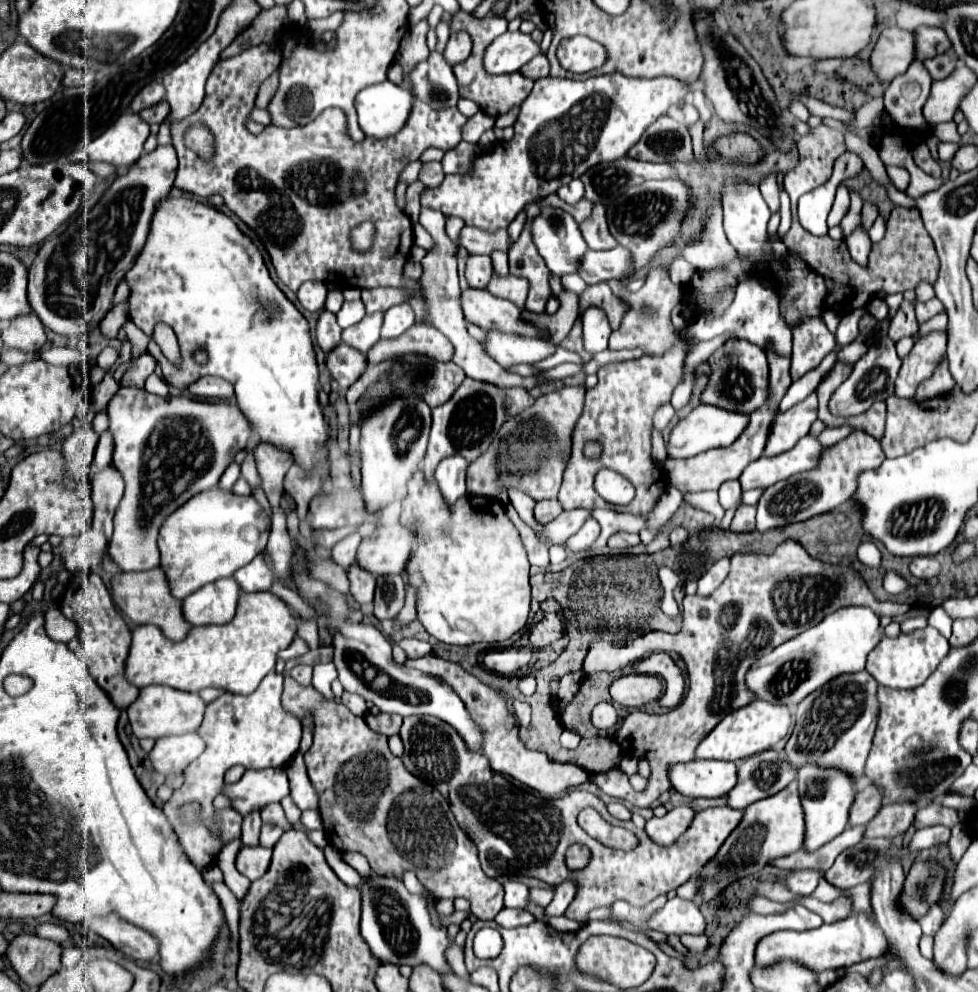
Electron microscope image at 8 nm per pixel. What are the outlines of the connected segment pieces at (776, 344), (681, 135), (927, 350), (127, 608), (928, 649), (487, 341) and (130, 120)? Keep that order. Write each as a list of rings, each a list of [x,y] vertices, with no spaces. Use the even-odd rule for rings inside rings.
[[[746,279],[738,285],[732,305],[722,315],[694,319],[692,331],[698,339],[714,339],[722,333],[736,333],[740,339],[746,339],[758,347],[768,347],[778,357],[790,357],[792,353],[792,333],[786,323],[782,323],[778,311],[778,293],[756,279]]]
[[[668,115],[658,117],[642,135],[642,139],[628,151],[630,157],[650,163],[692,163],[692,141],[684,125]]]
[[[928,333],[916,339],[912,351],[902,359],[902,369],[896,383],[896,395],[906,397],[906,393],[916,393],[918,387],[930,379],[936,367],[946,357],[946,333]]]
[[[156,567],[148,571],[136,571],[136,573],[118,573],[112,581],[114,591],[114,603],[138,625],[142,623],[154,623],[162,627],[162,633],[168,635],[168,639],[180,641],[188,635],[188,631],[194,627],[186,617],[182,615],[182,601],[176,599],[170,591],[166,573]]]
[[[928,625],[926,629],[918,629],[918,631],[900,635],[896,639],[882,637],[882,643],[878,643],[878,647],[868,655],[866,671],[870,671],[870,675],[884,687],[912,689],[922,685],[932,675],[932,671],[940,665],[940,661],[946,657],[948,651],[950,651],[948,639]],[[868,665],[892,665],[892,667],[868,667]]]
[[[494,329],[486,331],[486,337],[480,343],[484,351],[492,359],[496,359],[502,367],[510,367],[516,363],[536,363],[554,353],[554,345],[546,341],[504,333],[504,331],[494,331]]]
[[[124,113],[98,139],[94,139],[86,151],[90,161],[104,161],[124,171],[140,159],[148,135],[150,127],[138,113]]]

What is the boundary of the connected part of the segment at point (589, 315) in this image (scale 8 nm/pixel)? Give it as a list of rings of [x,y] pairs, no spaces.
[[[596,307],[582,311],[582,323],[584,323],[584,335],[582,335],[584,349],[590,355],[598,355],[604,349],[608,349],[608,337],[612,333],[612,329],[608,325],[604,311],[596,309]]]

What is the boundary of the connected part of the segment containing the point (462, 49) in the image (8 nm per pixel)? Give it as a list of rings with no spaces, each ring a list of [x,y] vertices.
[[[456,31],[450,35],[450,41],[444,51],[444,59],[454,65],[464,61],[472,53],[472,37],[466,31]]]

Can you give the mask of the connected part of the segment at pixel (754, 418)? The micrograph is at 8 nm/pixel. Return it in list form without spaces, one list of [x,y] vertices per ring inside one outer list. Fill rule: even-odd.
[[[766,351],[766,355],[768,355],[768,363],[770,363],[770,395],[768,395],[766,403],[750,415],[750,427],[746,427],[744,435],[740,435],[730,447],[710,449],[706,453],[698,453],[698,455],[688,457],[688,459],[666,459],[664,471],[668,475],[670,485],[678,487],[680,491],[690,491],[690,493],[706,491],[706,489],[716,491],[724,481],[738,479],[742,475],[742,471],[746,469],[746,465],[752,463],[754,459],[758,459],[764,453],[772,421],[778,415],[778,405],[780,405],[782,397],[786,395],[790,383],[792,383],[792,379],[790,379],[790,359],[778,359],[776,355],[770,355],[770,351]]]

